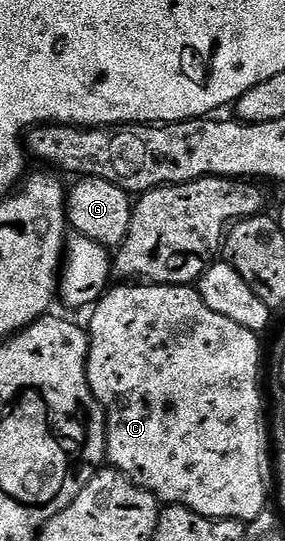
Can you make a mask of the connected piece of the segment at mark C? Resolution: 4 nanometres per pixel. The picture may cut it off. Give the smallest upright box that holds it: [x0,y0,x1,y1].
[87,283,269,525]

